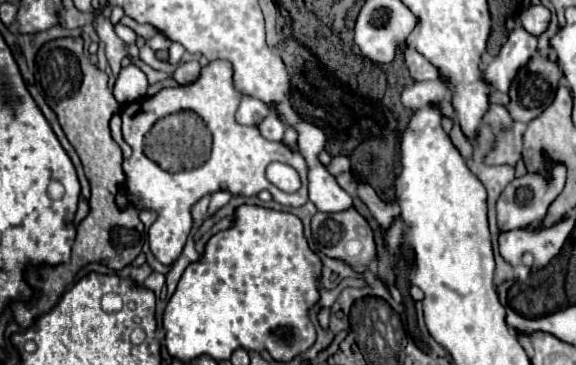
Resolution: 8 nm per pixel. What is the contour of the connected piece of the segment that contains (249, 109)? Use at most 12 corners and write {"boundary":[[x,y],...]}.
{"boundary":[[243,96],[237,122],[259,126],[271,110],[263,100]]}

